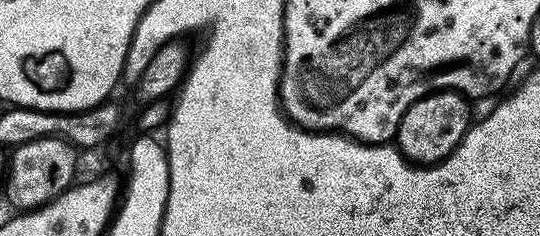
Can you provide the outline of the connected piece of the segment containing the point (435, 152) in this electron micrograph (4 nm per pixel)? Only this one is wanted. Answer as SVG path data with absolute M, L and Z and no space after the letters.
M436 90L418 98L399 121L397 149L408 162L434 164L442 162L457 148L472 121L468 99L454 90Z

